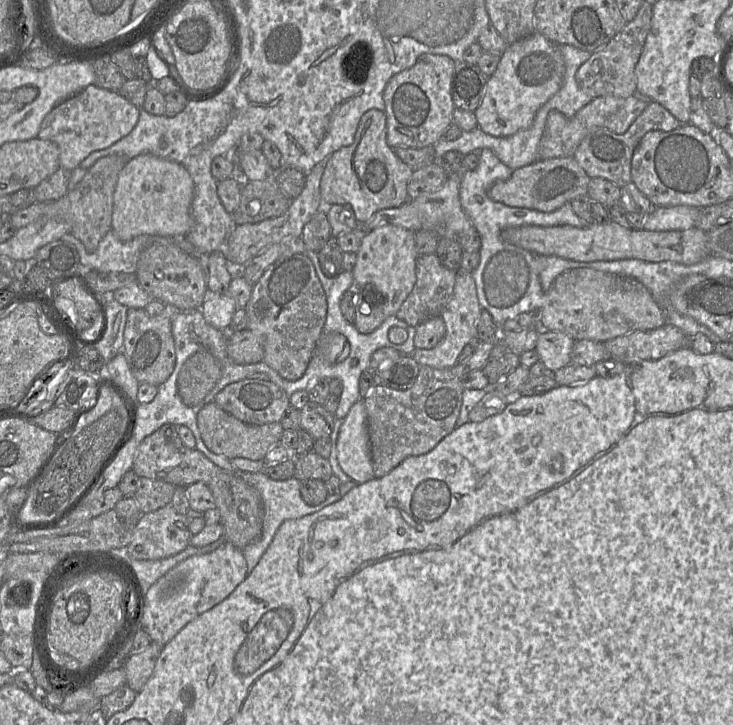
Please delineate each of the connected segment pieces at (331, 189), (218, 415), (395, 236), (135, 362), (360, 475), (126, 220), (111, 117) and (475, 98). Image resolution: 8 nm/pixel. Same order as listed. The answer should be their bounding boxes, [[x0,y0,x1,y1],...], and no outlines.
[[320,109,414,225],[197,402,284,461],[352,224,418,316],[122,308,176,386],[337,399,375,484],[112,154,194,242],[37,84,140,171],[452,62,487,112]]

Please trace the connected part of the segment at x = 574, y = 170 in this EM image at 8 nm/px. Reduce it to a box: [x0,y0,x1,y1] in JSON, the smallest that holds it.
[487,157,590,212]

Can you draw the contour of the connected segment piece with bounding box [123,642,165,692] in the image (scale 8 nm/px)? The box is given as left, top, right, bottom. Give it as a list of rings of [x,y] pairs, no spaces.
[[[151,642],[142,652],[130,654],[123,669],[126,685],[139,692],[153,673],[157,658],[165,644]]]

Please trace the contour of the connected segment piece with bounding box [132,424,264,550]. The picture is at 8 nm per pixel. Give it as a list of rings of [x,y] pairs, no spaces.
[[[165,424],[139,443],[132,470],[140,478],[166,482],[175,487],[187,487],[203,482],[211,490],[215,506],[220,512],[226,542],[243,550],[261,537],[264,508],[259,492],[239,473],[224,470],[196,448],[186,447],[177,432],[176,425]]]

